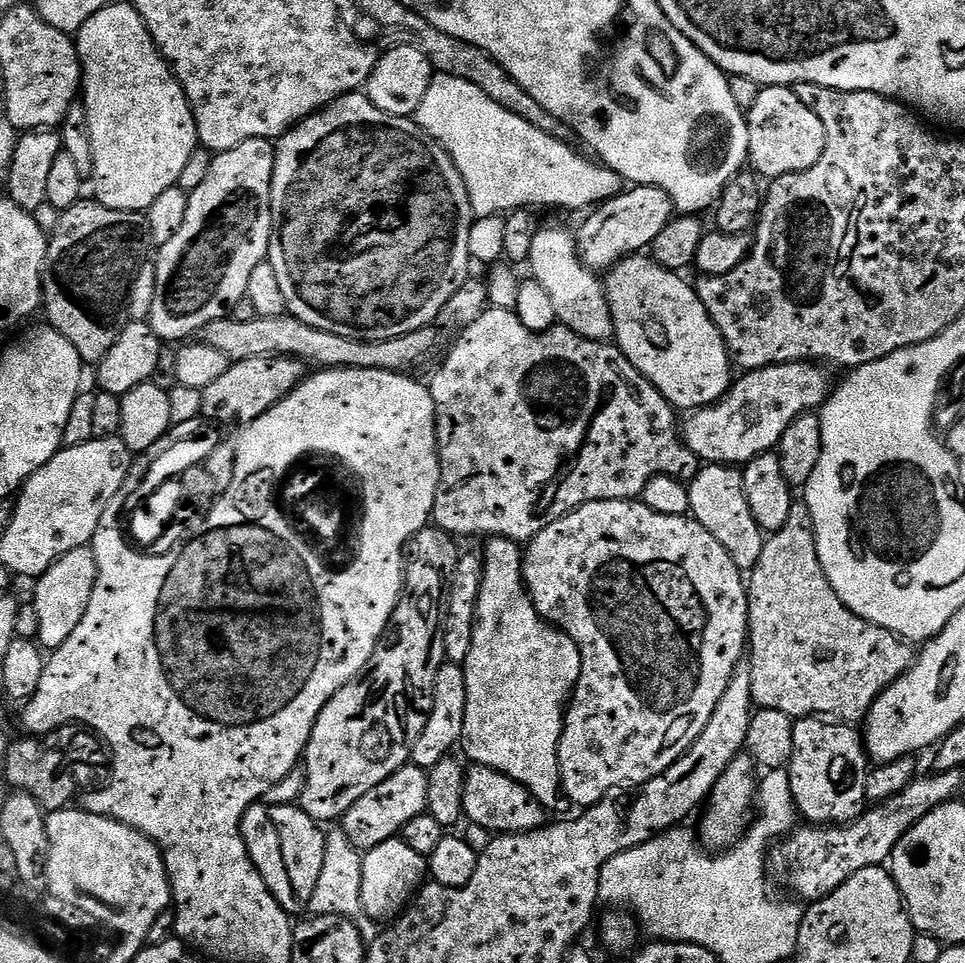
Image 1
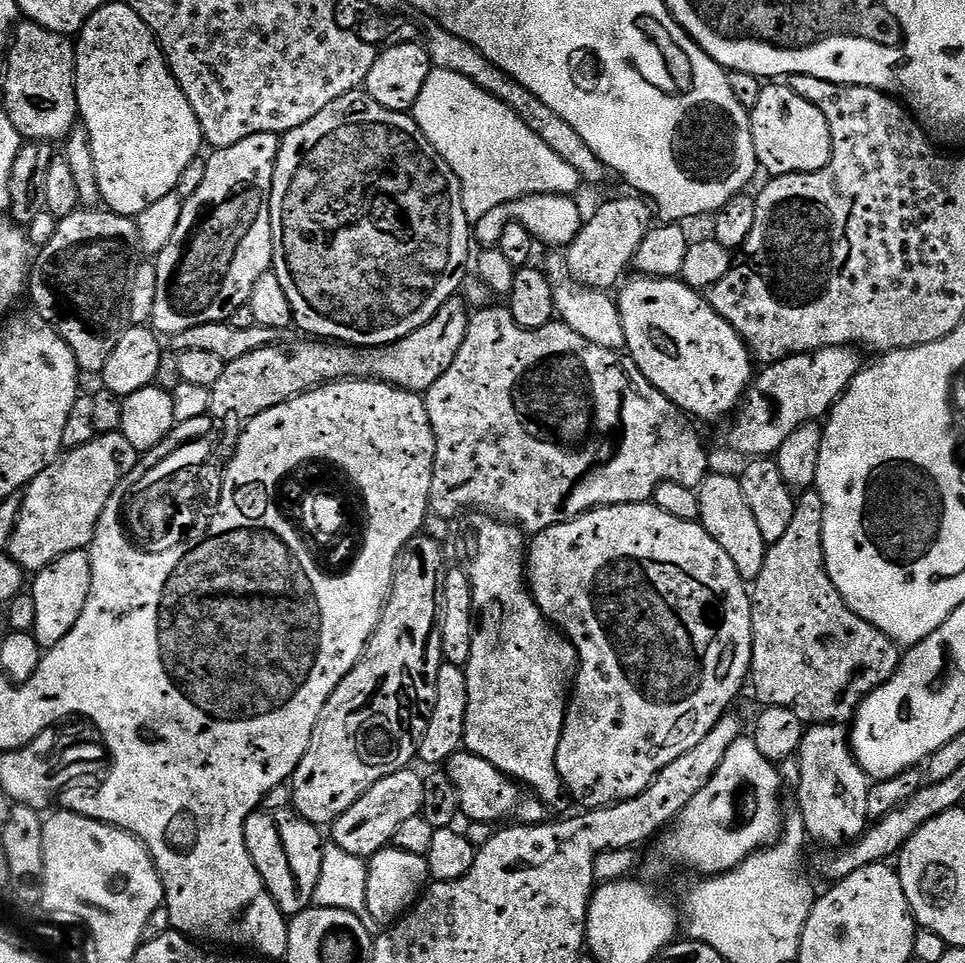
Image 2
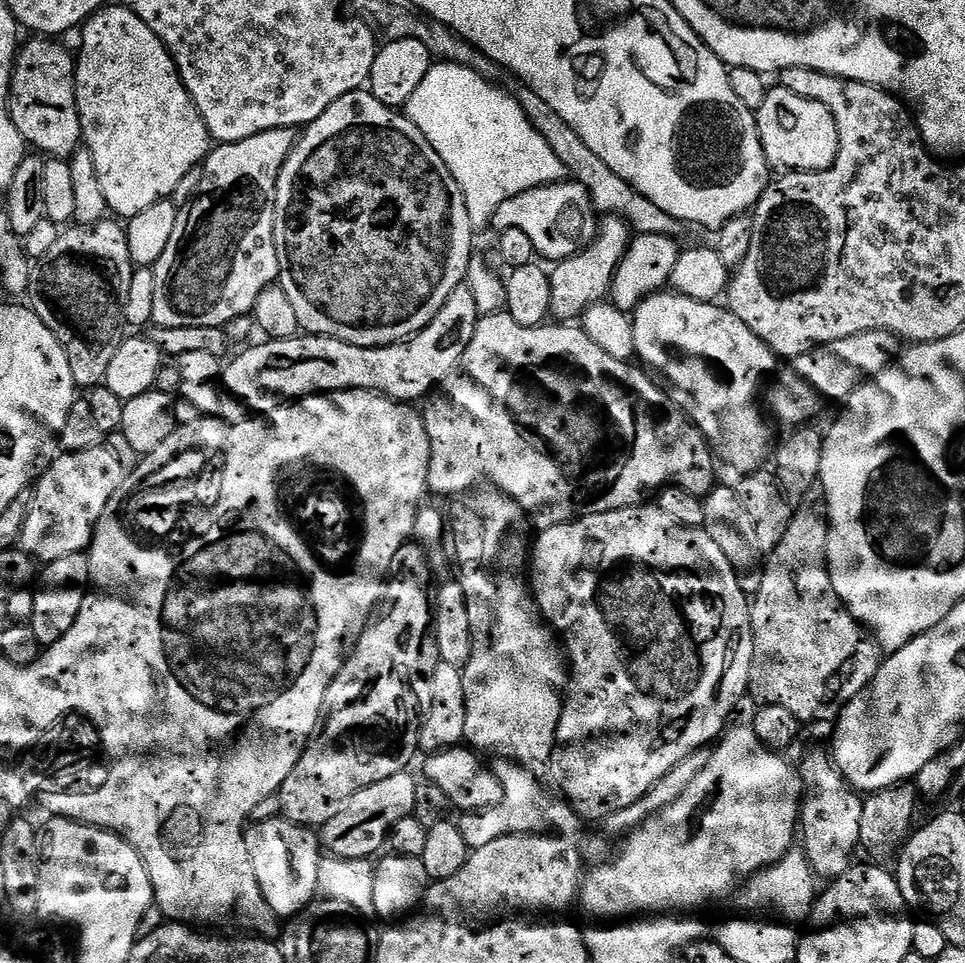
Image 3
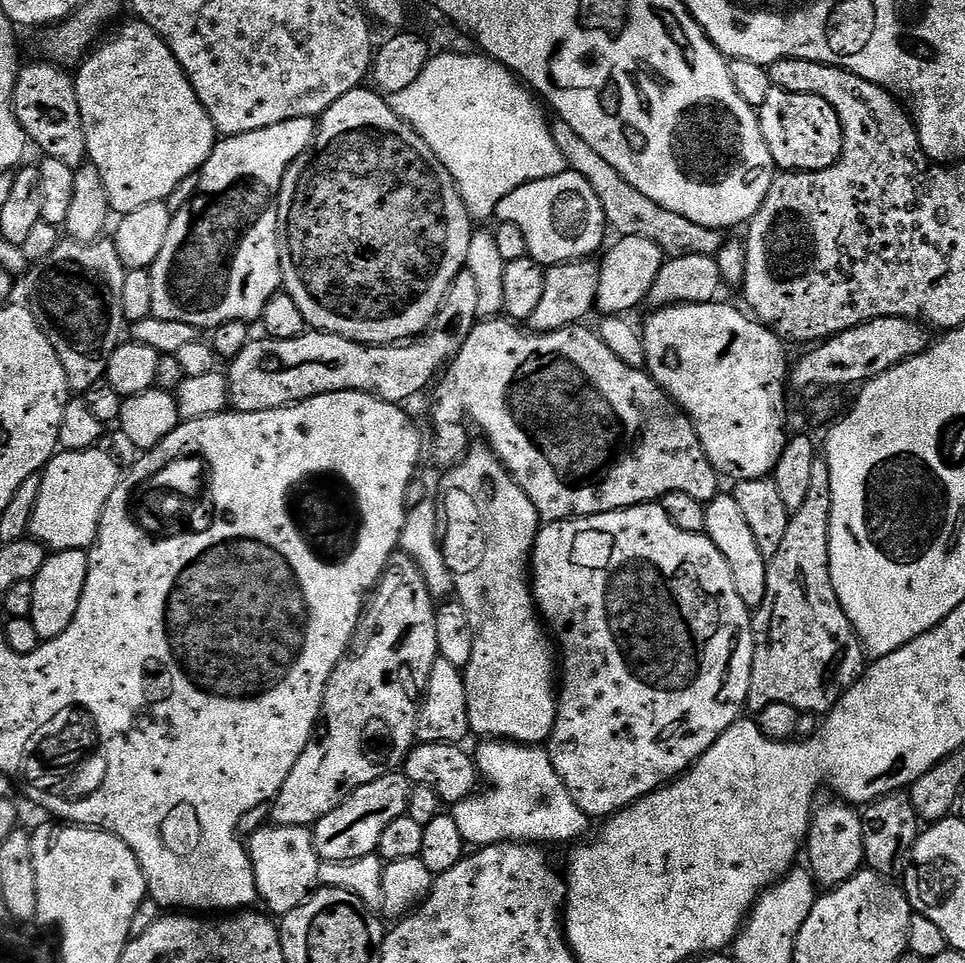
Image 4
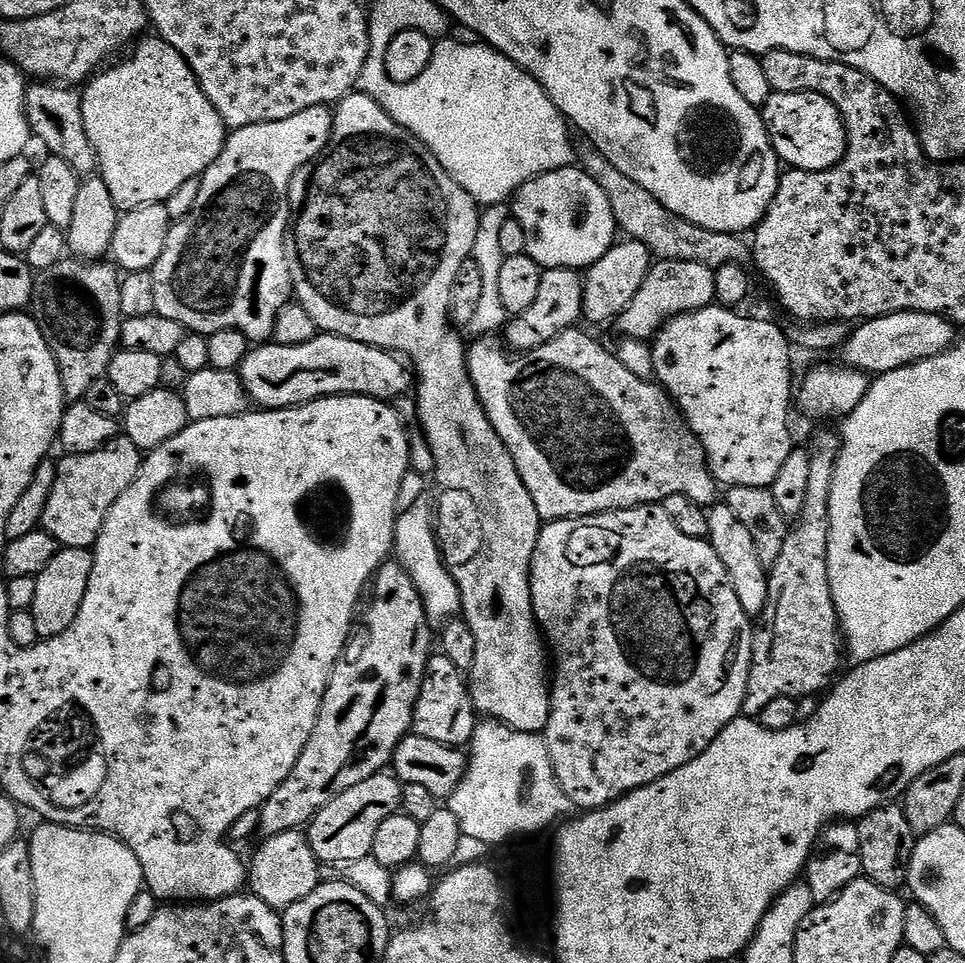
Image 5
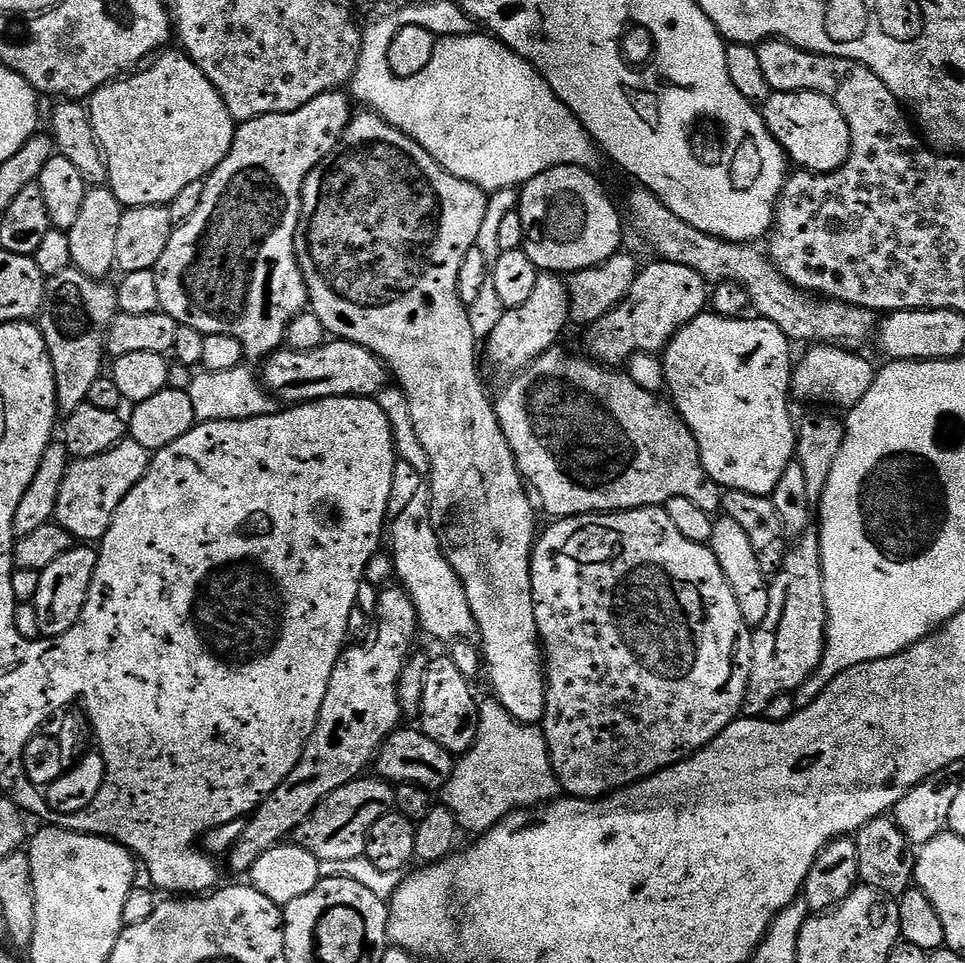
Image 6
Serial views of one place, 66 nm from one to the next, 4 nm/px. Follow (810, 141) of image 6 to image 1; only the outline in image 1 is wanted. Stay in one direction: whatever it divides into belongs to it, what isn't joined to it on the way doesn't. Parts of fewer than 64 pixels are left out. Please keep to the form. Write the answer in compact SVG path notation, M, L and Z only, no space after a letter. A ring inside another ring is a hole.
M761 87L758 98L754 98L754 106L746 115L748 118L748 164L754 169L757 177L768 176L769 181L774 181L786 174L810 170L814 162L822 158L826 146L826 130L822 126L822 118L818 118L818 114L814 114L810 106L805 106L796 97L791 87Z

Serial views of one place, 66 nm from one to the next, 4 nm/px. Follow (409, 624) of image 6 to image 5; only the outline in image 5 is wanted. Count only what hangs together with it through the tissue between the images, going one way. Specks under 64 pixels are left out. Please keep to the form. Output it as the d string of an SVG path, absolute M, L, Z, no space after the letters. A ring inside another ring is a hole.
M400 563L381 564L374 577L374 588L375 584L376 597L368 608L368 637L361 642L360 649L349 647L334 666L328 689L322 698L320 717L310 734L310 742L306 742L294 770L290 770L282 786L278 786L278 790L274 790L271 798L258 809L261 837L295 832L311 824L318 810L338 798L338 794L385 771L393 763L397 746L412 732L412 715L424 681L424 671L428 657L434 652L434 628L429 623L423 600L410 574Z

